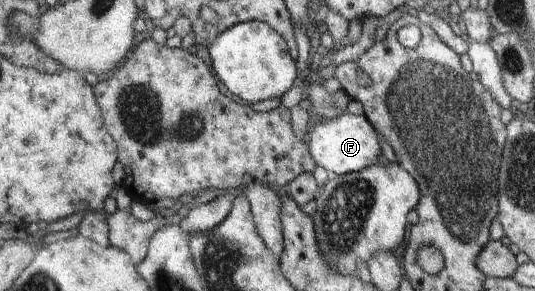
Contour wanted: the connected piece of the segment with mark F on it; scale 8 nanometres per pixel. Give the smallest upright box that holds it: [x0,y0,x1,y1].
[306,112,381,176]

